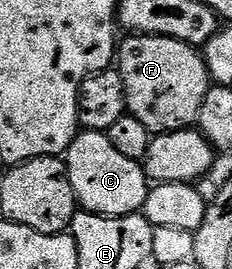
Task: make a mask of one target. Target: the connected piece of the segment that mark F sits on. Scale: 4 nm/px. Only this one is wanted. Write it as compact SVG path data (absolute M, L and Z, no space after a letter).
M127 34L117 48L117 71L125 82L129 115L152 134L186 132L198 125L201 102L205 102L205 94L213 86L200 49L168 36Z

